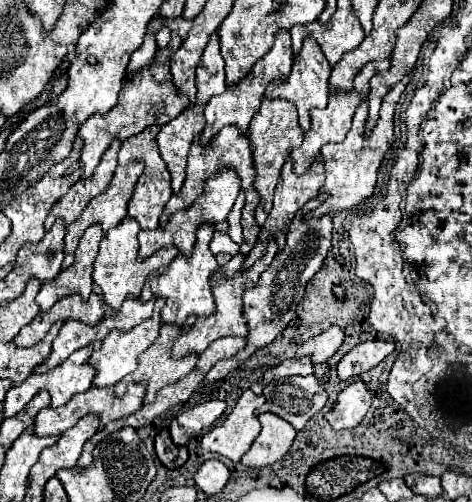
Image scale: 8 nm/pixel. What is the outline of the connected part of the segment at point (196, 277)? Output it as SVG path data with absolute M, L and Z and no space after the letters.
M202 225L196 233L196 243L194 243L194 251L190 257L178 255L166 269L156 271L152 277L148 277L142 293L140 293L140 301L150 301L150 299L166 299L166 305L162 307L162 323L176 323L176 325L184 325L188 321L188 317L210 317L214 313L214 297L212 297L212 287L210 287L210 273L218 267L212 251L210 251L210 239L214 235L214 225Z

